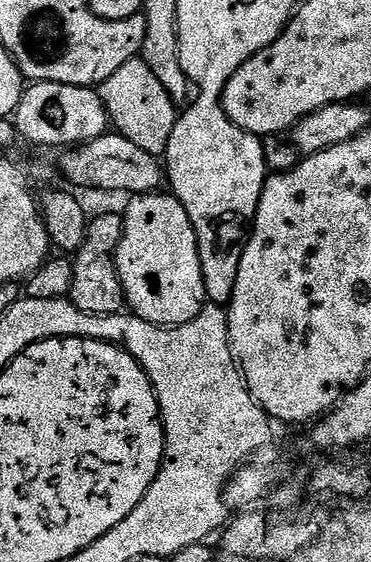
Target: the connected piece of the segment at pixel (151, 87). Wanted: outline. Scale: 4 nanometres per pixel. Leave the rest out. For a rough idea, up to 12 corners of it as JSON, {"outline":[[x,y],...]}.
{"outline":[[145,59],[100,84],[118,134],[164,156],[179,113]]}

